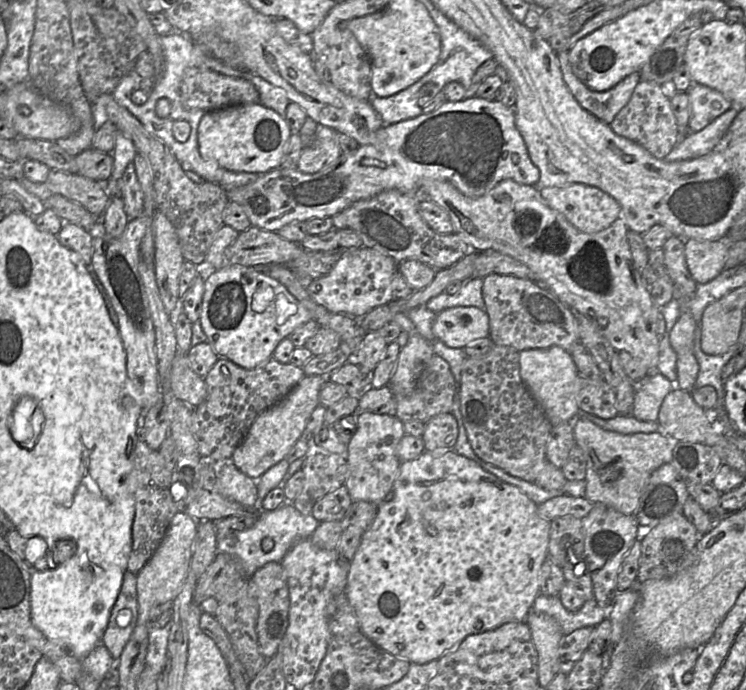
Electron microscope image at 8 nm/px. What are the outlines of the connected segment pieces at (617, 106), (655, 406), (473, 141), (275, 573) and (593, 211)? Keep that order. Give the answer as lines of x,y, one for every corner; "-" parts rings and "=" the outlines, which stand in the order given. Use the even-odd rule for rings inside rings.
556,51
563,80
579,105
600,121
610,124
618,112
628,103
639,81
640,71
624,77
606,91
594,91
587,87
573,73
568,51
=
654,371
650,372
640,383
634,384
637,387
630,415
639,421
657,422
665,397
671,391
678,389
674,386
675,383
=
477,96
461,101
447,101
429,113
380,128
374,143
360,145
324,169
306,174
295,169
274,169
262,174
256,181
232,190
225,190
229,201
240,204
251,226
277,232
292,222
306,222
314,218
331,218
351,204
372,198
386,190
414,193
428,180
449,182
463,195
479,198
499,182
511,179
519,184
534,186
540,177
539,169
532,162
527,146
515,123
515,111
495,100
=
280,562
267,563
249,578
249,585
259,605
256,631
260,652
269,660
277,653
289,625
290,595
283,566
=
575,183
567,186
546,187
540,190
550,208
561,213
576,229
584,233
597,233
608,228
621,216
620,204
599,188

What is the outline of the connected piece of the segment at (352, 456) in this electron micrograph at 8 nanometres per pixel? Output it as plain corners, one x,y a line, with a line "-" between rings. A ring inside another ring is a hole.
359,411
356,415
356,430
348,442
346,451
348,474
345,480
345,486
353,502
368,501
379,505
390,496
399,472
401,462
397,457
397,445
405,435
403,422
396,416
376,414
368,411

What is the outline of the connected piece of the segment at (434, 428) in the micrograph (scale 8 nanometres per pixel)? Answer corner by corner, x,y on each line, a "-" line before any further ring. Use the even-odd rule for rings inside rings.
451,412
441,413
425,423
422,440
425,451
453,449
458,436
458,426

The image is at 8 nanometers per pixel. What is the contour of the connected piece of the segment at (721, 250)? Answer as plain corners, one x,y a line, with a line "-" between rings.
685,240
687,268
697,284
706,284
721,274
730,244
726,241

